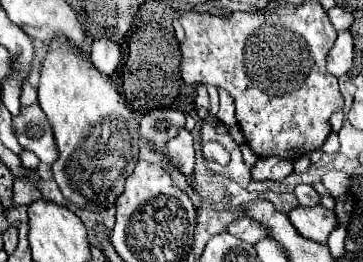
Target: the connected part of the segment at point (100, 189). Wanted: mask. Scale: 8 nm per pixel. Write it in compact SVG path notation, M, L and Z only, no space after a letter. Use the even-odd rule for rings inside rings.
M64 37L48 47L38 103L50 121L58 147L58 159L52 163L54 181L70 203L100 213L124 191L124 181L138 161L140 131L134 113L108 77L72 49Z

